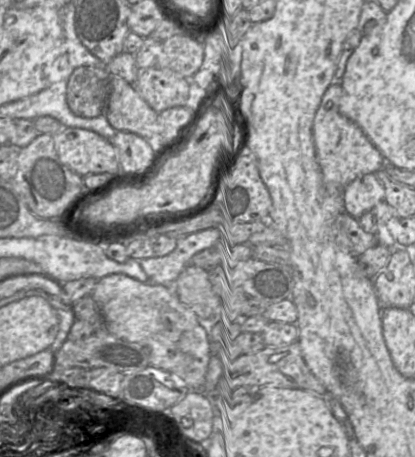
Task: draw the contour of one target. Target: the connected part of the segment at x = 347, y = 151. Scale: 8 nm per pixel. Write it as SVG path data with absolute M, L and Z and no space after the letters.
M333 83L325 91L316 111L312 133L316 157L325 187L330 192L342 190L355 179L366 174L376 174L387 162L364 132L340 113L344 91L340 83Z

